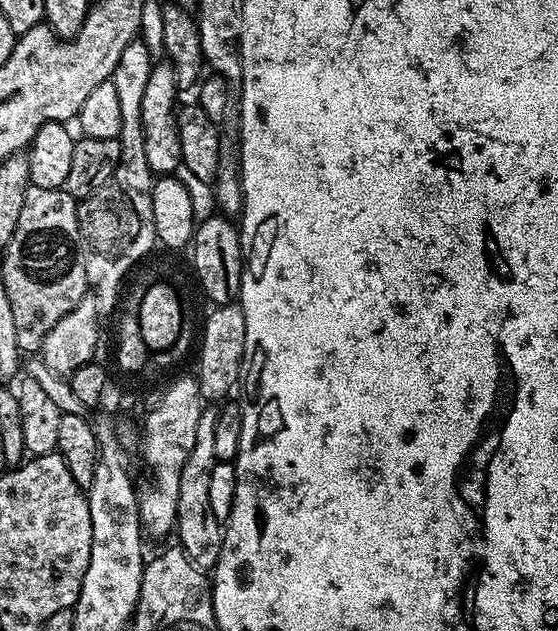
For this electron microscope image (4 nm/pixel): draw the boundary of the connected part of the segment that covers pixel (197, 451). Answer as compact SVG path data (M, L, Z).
M203 408L200 415L200 427L196 427L196 443L192 446L192 455L188 455L188 463L184 463L184 471L180 471L180 495L178 496L178 519L176 522L177 544L188 555L188 559L196 568L203 571L213 570L218 563L222 550L223 526L212 515L212 503L208 496L212 480L212 467L218 464L216 459L216 419L218 409Z

